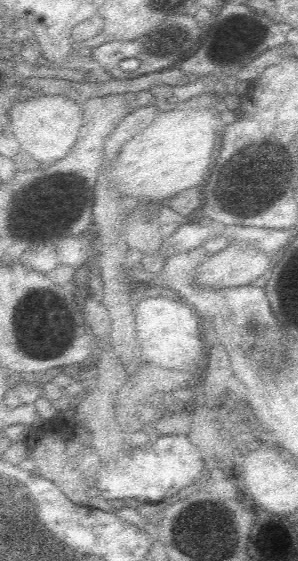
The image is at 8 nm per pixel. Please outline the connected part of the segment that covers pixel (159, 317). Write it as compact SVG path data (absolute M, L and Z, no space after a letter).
M152 297L144 299L136 305L136 333L138 343L142 349L142 357L158 367L164 369L186 369L194 371L198 363L204 359L206 347L202 345L202 331L200 331L200 317L196 311L174 299L166 297Z

